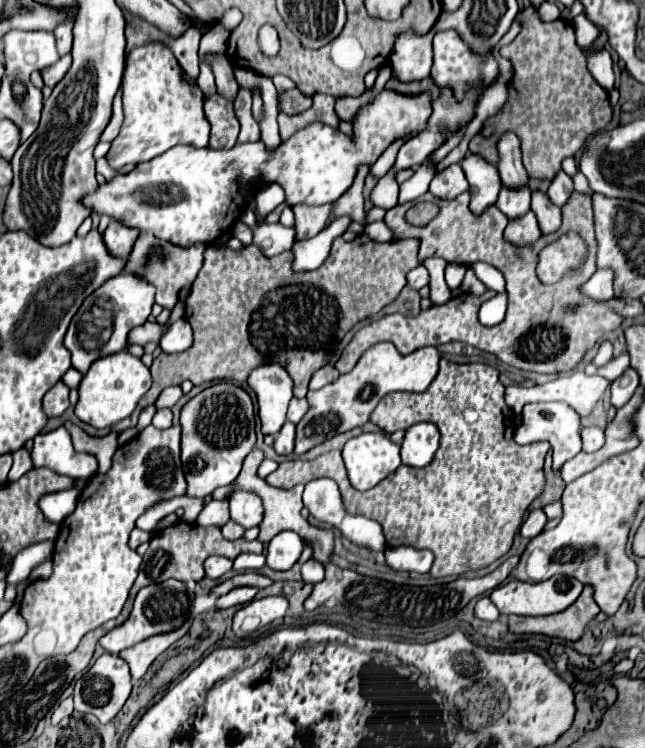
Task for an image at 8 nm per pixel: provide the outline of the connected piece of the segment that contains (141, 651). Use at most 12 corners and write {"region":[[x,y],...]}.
{"region":[[190,618],[172,634],[156,634],[122,650],[132,680],[190,628]]}

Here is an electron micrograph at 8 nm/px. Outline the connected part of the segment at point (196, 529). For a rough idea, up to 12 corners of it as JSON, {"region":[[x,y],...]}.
{"region":[[178,522],[156,532],[132,586],[202,580],[204,560],[262,554],[220,526]]}

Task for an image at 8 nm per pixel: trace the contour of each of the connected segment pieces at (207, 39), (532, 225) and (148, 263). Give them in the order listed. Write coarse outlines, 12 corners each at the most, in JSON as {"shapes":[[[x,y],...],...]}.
{"shapes":[[[218,24],[200,38],[200,56],[226,52],[230,32]],[[534,212],[510,220],[504,236],[516,244],[540,238]],[[140,234],[126,272],[156,286],[172,310],[204,260],[204,244],[180,248]]]}

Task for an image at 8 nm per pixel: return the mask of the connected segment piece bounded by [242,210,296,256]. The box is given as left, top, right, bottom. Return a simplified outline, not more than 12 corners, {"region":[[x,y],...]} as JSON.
{"region":[[252,210],[242,222],[252,230],[252,244],[266,256],[286,252],[296,230],[258,222]]}

